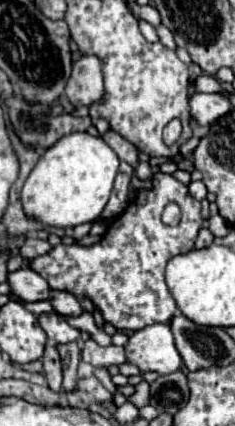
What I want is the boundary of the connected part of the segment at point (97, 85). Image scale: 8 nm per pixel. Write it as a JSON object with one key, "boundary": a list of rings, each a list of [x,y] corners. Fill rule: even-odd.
{"boundary":[[[94,55],[80,57],[74,67],[72,75],[66,83],[66,97],[74,107],[92,105],[104,95],[102,83],[102,63]]]}

